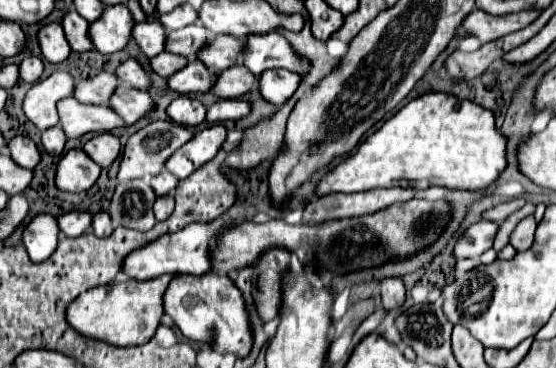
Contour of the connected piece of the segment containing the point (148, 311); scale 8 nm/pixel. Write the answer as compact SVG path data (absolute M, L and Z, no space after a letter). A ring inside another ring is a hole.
M165 274L153 280L137 282L113 282L105 286L91 288L77 296L67 308L67 322L81 334L91 336L95 340L105 340L115 346L137 346L147 344L163 316L163 294L175 274Z

